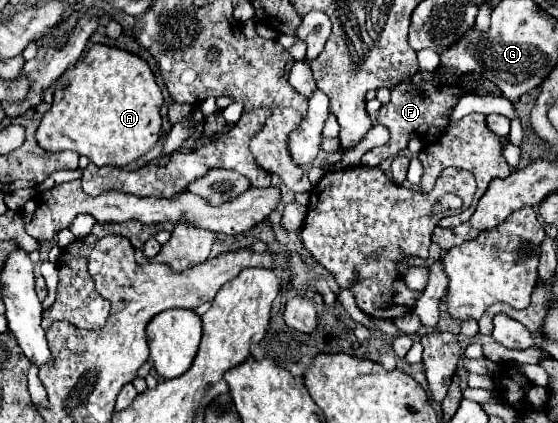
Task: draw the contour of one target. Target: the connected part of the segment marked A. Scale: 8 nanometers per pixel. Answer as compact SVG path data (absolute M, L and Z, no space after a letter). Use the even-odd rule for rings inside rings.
M94 43L90 45L86 57L68 69L54 85L54 103L52 109L42 117L42 123L36 131L36 139L46 151L76 151L78 155L86 155L94 165L116 165L124 167L128 163L138 161L150 149L156 147L162 129L160 107L164 105L162 91L156 83L156 75L150 65L136 53L126 49Z

